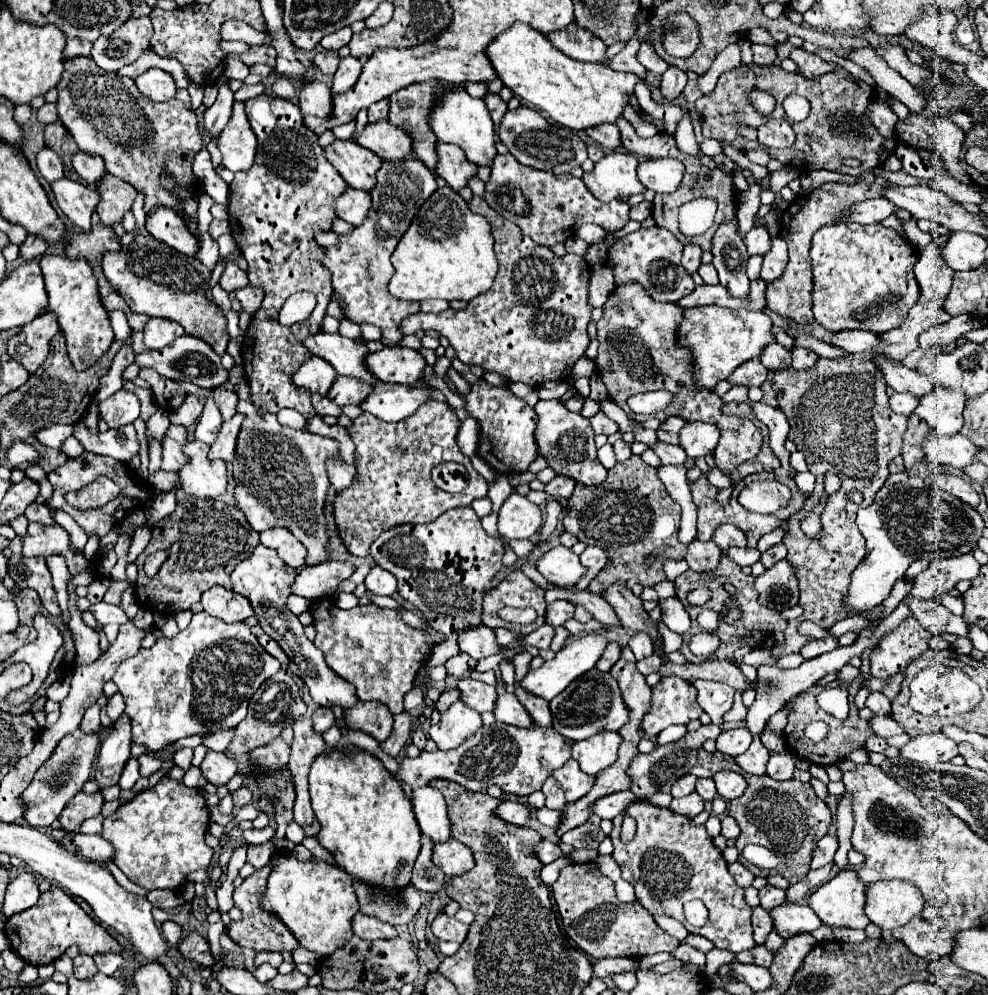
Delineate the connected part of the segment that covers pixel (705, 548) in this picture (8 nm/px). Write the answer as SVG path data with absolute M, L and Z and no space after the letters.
M693 541L687 549L689 551L685 555L685 561L689 563L689 569L697 573L711 573L713 569L717 569L723 553L713 541Z

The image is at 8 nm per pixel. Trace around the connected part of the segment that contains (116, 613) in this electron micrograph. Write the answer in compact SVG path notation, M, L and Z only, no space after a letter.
M95 603L89 607L91 613L95 615L95 619L101 623L101 625L107 625L107 623L115 623L115 625L123 625L129 621L129 617L125 615L125 611L119 607L119 605L109 605L109 603Z

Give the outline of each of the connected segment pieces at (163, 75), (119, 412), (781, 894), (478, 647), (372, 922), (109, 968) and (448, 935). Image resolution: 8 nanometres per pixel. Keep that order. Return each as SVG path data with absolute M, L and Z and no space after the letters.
M150 68L143 75L139 75L135 79L135 83L137 83L137 87L139 87L139 91L143 95L147 95L149 99L153 99L157 103L169 101L177 93L173 77L169 73L157 68Z
M117 391L109 399L101 401L99 409L101 409L101 415L107 421L107 425L117 429L117 427L123 427L127 423L133 423L139 417L141 403L139 403L135 393Z
M767 885L765 889L759 891L759 897L761 897L761 905L763 905L767 911L771 911L771 909L779 907L779 905L785 901L785 891Z
M483 625L477 629L463 631L459 635L459 649L463 653L469 653L473 659L485 659L489 655L497 655L497 653L507 651L497 643L493 629L483 627Z
M357 913L353 919L353 931L357 937L365 941L377 941L377 939L397 939L399 933L393 925L385 925L383 921L377 921L375 917Z
M113 953L95 955L93 959L95 959L97 969L99 969L101 973L105 973L105 975L113 975L113 973L121 967L121 963L123 963L123 957L121 957L121 955L113 955Z
M445 913L437 915L431 923L431 929L435 933L437 939L441 941L457 941L457 943L463 943L465 937L467 937L467 931L469 931L469 925L465 923L459 923L455 921L453 917L447 917Z

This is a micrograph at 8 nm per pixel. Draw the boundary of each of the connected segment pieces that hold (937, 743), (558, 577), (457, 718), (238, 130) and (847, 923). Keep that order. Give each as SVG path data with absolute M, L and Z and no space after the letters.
M943 733L913 737L913 741L909 741L899 751L905 759L911 759L929 767L939 767L941 763L949 763L955 755L959 755L957 743Z
M559 545L559 547L553 547L549 549L539 561L537 561L537 571L541 575L545 575L551 583L557 583L559 587L575 587L587 573L587 569L581 565L579 557Z
M457 701L445 713L441 713L441 721L431 725L429 737L437 743L439 749L449 751L461 745L469 733L475 733L481 727L481 715L473 711L467 703Z
M235 101L233 105L233 115L219 135L219 151L223 155L223 165L231 171L245 171L253 167L257 137L245 115L243 101Z
M855 869L837 873L831 881L821 885L809 899L809 907L817 913L823 925L865 929L867 915L867 883L859 879Z

